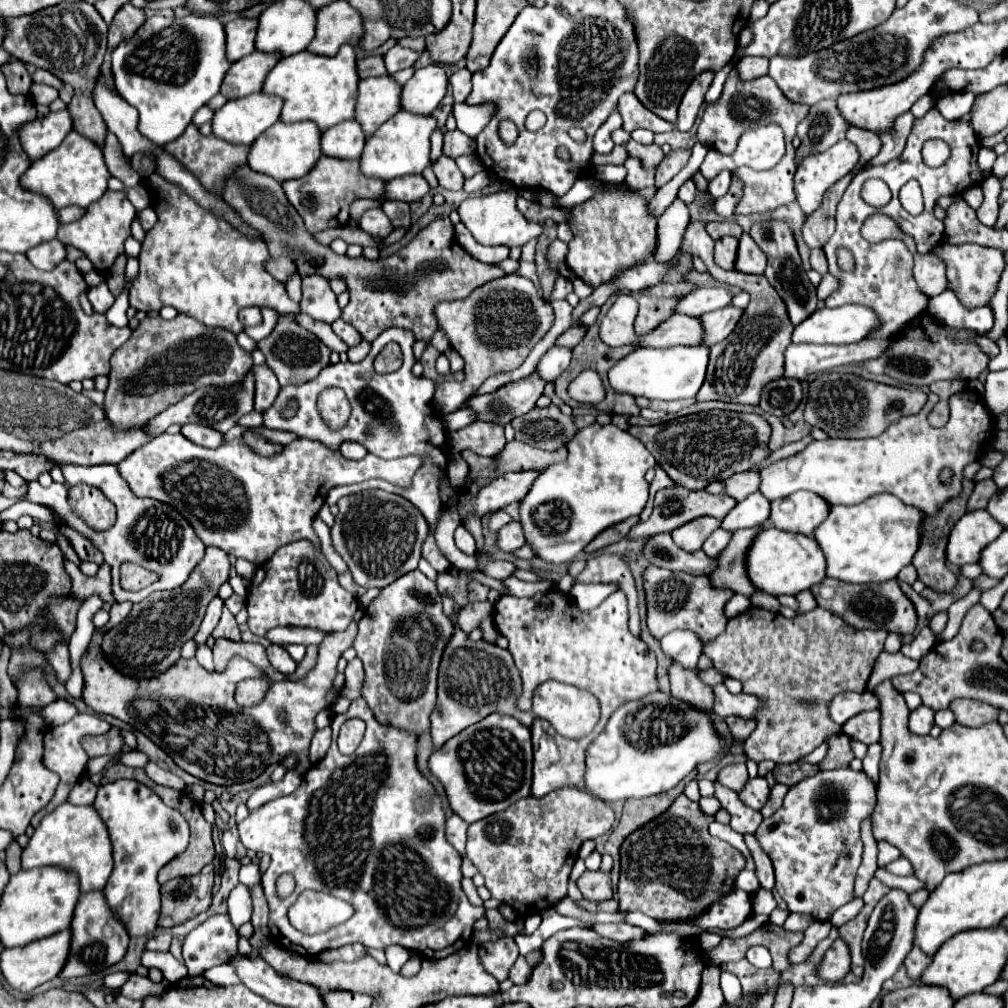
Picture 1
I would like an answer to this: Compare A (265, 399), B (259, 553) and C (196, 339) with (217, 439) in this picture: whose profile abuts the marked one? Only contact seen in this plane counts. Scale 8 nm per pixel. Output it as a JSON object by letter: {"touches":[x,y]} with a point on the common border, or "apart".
{"A":"apart","B":{"touches":[198,444]},"C":"apart"}

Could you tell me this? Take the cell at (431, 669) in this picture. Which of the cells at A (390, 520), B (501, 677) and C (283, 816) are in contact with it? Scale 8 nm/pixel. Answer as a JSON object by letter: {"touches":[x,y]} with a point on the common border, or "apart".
{"A":{"touches":[400,577]},"B":{"touches":[437,677]},"C":{"touches":[386,724]}}

